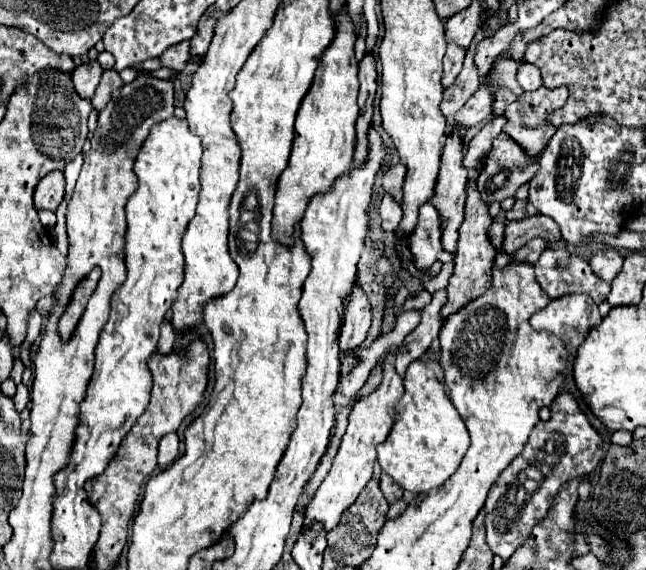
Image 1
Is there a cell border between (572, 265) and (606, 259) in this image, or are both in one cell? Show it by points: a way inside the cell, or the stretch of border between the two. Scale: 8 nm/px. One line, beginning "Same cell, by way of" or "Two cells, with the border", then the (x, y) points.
Two cells, with the border (589, 262), (591, 268), (593, 269), (593, 272), (604, 283), (610, 285)

